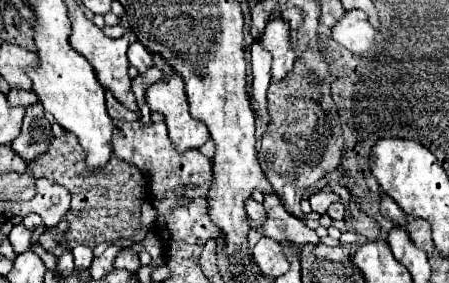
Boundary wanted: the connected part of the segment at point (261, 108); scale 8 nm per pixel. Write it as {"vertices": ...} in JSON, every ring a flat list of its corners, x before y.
{"vertices":[[255,41,251,45,251,67,253,67,253,101,257,109,257,117,261,121,259,135,265,133,269,123,269,111,267,111,267,89,271,83,271,57,269,53]]}

